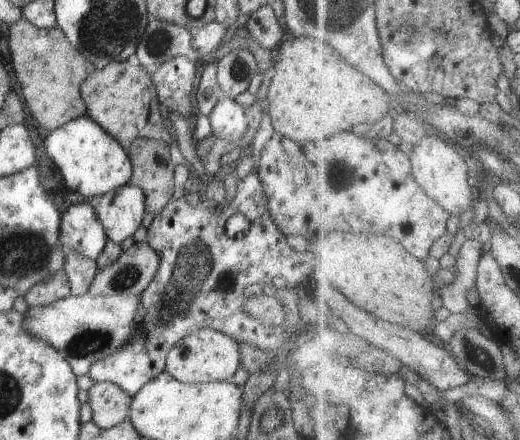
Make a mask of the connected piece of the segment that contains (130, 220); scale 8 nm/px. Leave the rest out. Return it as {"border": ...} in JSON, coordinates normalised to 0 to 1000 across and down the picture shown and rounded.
{"border":[[[238,418],[204,436],[188,464],[177,468],[210,548],[231,555],[258,536],[281,482],[281,443],[271,427]]]}

